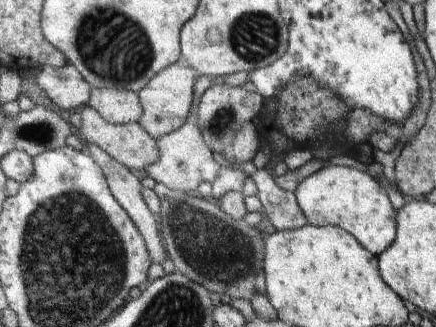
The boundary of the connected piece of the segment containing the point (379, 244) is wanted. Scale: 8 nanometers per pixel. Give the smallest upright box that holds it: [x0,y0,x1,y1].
[293,166,395,256]

